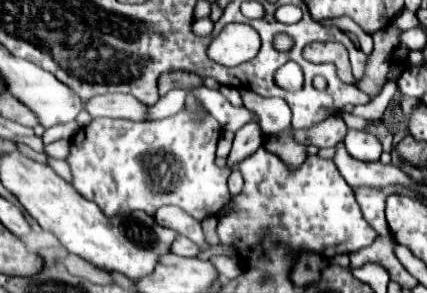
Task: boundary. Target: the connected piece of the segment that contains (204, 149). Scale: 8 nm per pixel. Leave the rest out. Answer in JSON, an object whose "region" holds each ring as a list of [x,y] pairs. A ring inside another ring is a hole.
{"region":[[[188,92],[184,109],[178,114],[152,122],[130,122],[96,118],[72,138],[66,158],[72,172],[72,186],[100,206],[106,216],[142,210],[154,214],[160,206],[172,204],[198,222],[216,216],[230,200],[226,180],[228,167],[214,164],[220,124]],[[158,162],[166,162],[168,176],[158,178]]]}

